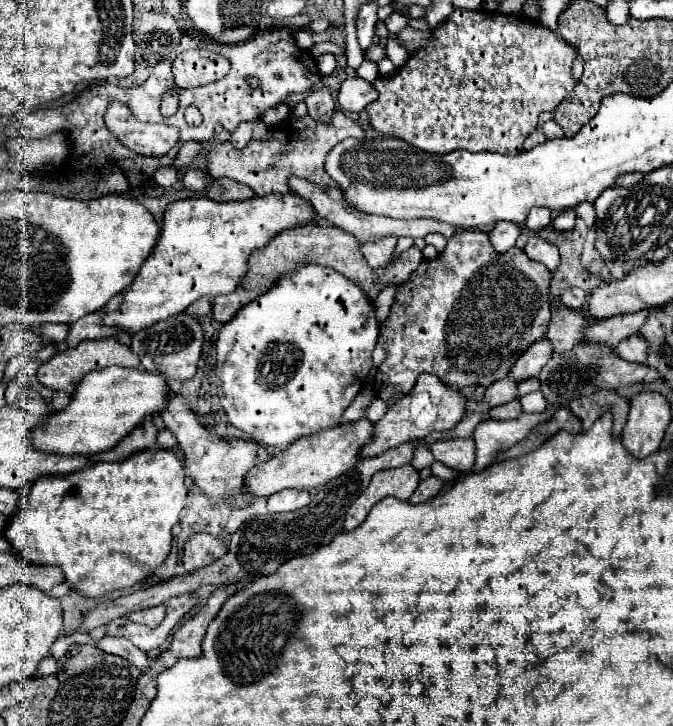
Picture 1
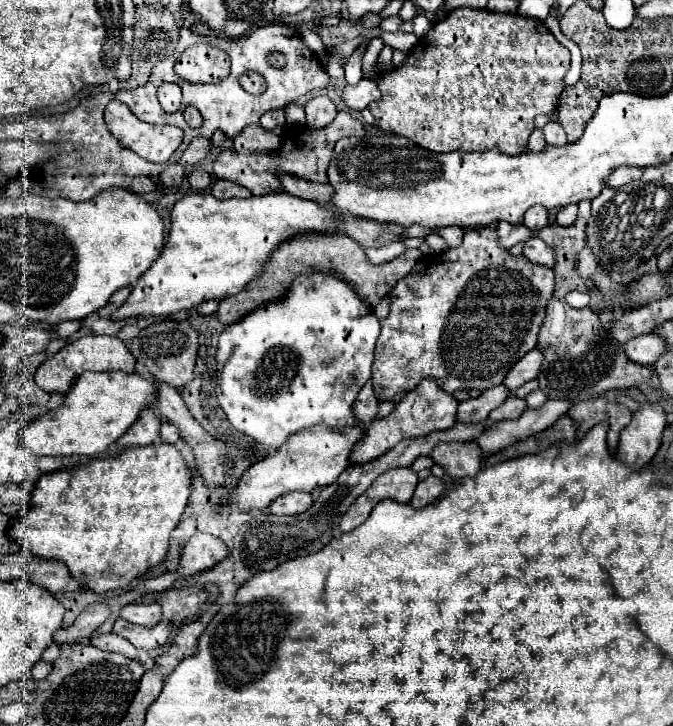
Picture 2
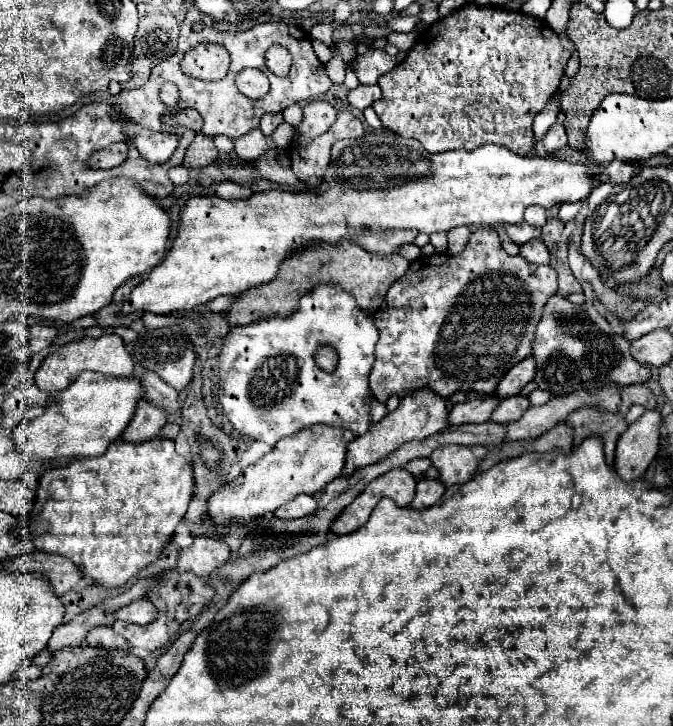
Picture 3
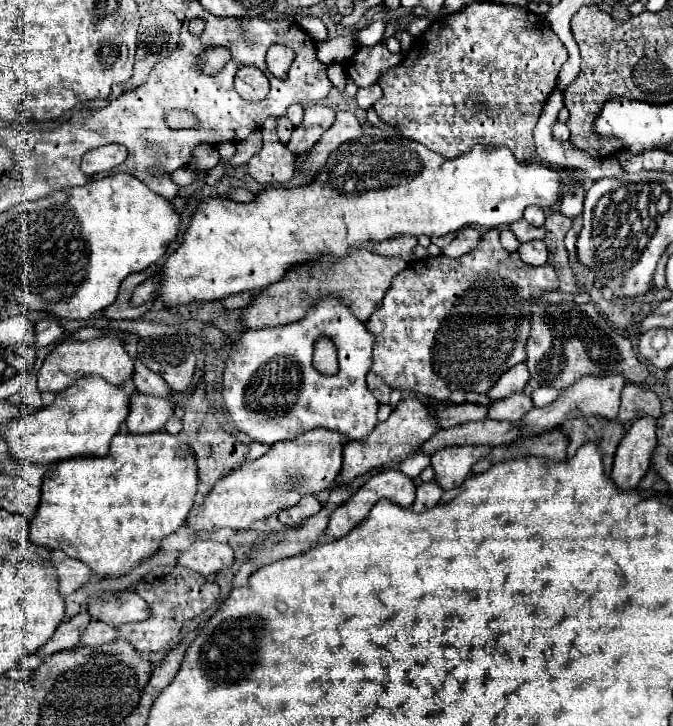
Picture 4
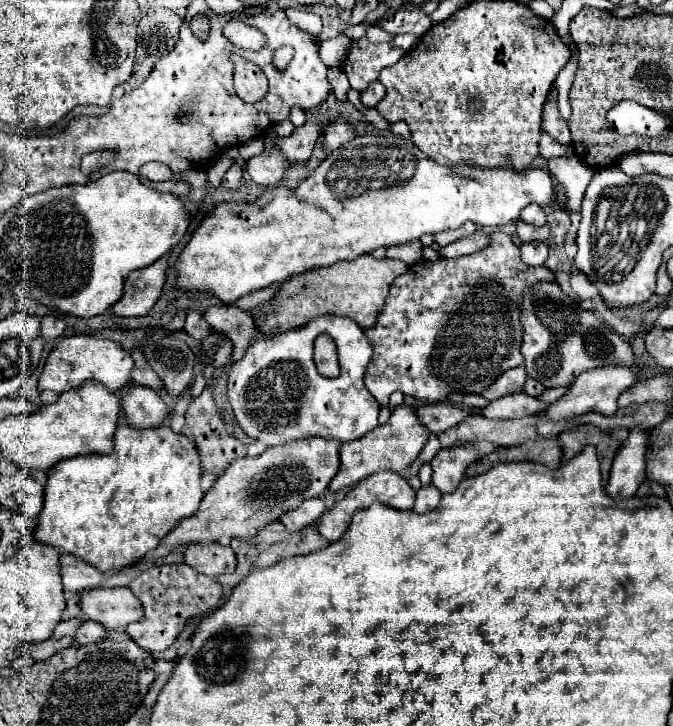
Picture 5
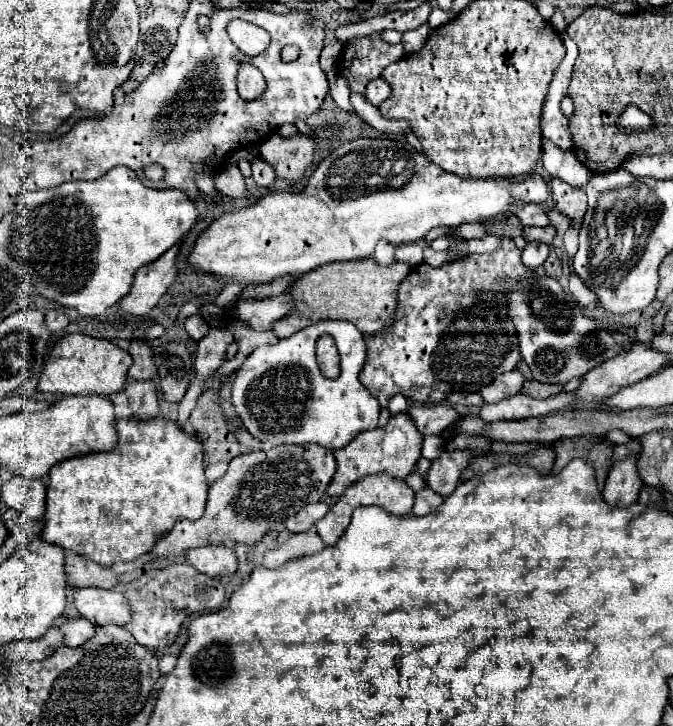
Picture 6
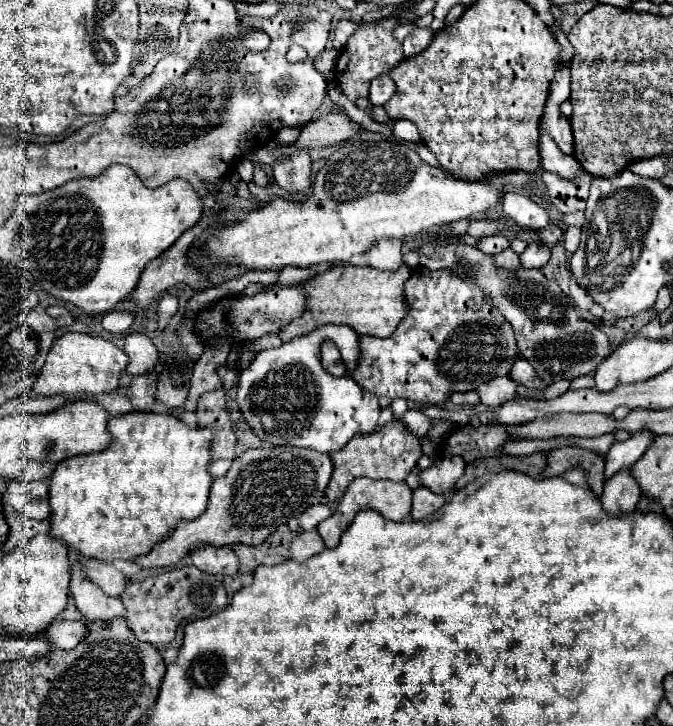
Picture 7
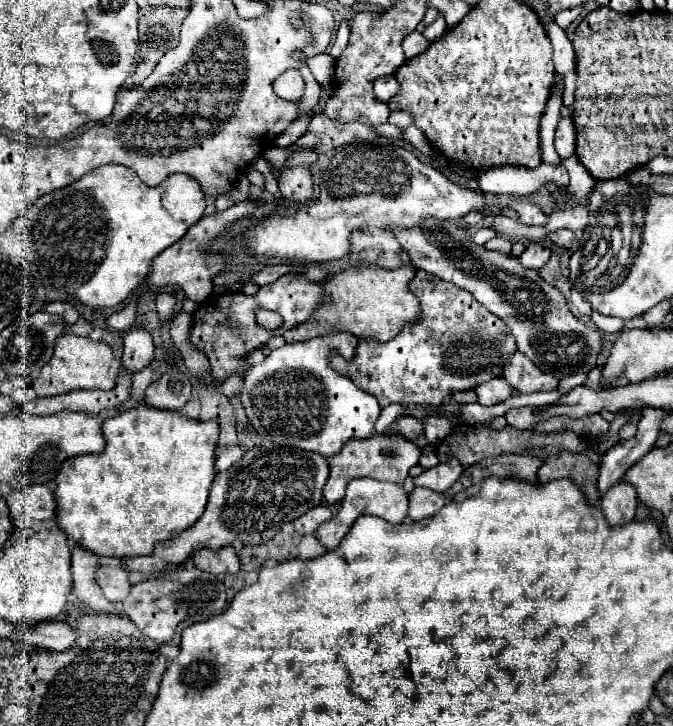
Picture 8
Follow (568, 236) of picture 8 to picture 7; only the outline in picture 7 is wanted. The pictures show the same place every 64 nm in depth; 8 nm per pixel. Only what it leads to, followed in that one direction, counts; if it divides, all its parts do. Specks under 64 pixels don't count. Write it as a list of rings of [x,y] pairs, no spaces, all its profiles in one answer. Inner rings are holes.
[[[548,224],[548,228],[542,228],[542,230],[536,230],[536,236],[540,242],[548,244],[548,246],[554,246],[560,236],[562,236],[562,230],[556,226],[556,224]]]

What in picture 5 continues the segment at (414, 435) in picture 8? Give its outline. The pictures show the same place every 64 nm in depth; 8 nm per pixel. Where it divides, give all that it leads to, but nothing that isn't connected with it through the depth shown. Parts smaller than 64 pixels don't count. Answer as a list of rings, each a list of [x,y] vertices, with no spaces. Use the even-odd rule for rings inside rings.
[[[426,404],[422,408],[416,410],[418,412],[418,418],[420,422],[432,432],[432,434],[440,434],[456,424],[460,424],[464,418],[468,416],[474,416],[474,412],[468,412],[468,410],[462,410],[458,406],[452,406],[452,404]]]

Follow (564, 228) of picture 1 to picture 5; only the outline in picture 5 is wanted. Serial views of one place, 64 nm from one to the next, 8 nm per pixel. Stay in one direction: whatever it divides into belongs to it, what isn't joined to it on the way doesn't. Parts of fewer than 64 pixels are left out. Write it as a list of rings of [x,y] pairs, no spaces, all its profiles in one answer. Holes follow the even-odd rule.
[[[578,158],[548,160],[548,170],[550,174],[554,174],[556,182],[560,182],[566,190],[566,210],[578,212],[584,198],[584,190],[592,180],[594,170],[588,164],[580,162]]]

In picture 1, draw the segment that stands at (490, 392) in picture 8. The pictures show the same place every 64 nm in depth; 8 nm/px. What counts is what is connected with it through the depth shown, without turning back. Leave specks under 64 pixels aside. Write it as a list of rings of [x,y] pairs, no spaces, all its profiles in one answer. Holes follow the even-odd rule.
[[[540,338],[540,342],[534,342],[514,364],[510,376],[516,380],[526,380],[532,376],[538,376],[542,366],[552,358],[552,344],[546,338]]]

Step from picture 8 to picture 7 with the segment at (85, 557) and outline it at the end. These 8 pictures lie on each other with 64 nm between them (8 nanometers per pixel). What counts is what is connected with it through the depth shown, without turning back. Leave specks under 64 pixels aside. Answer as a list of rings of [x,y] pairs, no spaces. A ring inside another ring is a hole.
[[[78,564],[72,566],[72,580],[70,580],[70,592],[76,602],[76,608],[82,612],[86,620],[112,620],[112,618],[126,618],[122,598],[112,598],[104,594],[96,584],[88,582],[82,568]]]

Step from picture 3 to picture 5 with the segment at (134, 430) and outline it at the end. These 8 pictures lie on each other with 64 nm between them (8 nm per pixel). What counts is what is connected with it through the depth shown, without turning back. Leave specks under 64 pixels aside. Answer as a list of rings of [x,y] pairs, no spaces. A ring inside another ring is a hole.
[[[132,386],[132,390],[124,394],[124,412],[132,428],[156,428],[166,420],[168,406],[154,390]]]

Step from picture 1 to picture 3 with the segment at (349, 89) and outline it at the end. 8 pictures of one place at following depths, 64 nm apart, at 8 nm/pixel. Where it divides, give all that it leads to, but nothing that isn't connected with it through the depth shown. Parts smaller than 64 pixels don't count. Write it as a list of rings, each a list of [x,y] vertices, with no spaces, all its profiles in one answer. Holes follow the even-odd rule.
[[[360,84],[358,88],[348,90],[348,104],[352,104],[352,106],[358,108],[358,110],[366,110],[366,108],[368,108],[372,102],[376,102],[380,96],[382,96],[382,90],[380,90],[378,84],[374,84],[374,86]]]

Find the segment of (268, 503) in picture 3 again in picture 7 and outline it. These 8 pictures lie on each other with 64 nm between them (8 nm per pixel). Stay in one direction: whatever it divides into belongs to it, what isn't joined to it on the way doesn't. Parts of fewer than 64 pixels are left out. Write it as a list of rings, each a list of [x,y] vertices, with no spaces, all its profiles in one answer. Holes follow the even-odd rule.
[[[276,446],[246,450],[232,462],[226,476],[212,482],[206,512],[196,520],[178,522],[172,536],[158,542],[146,556],[140,556],[136,564],[140,568],[172,566],[188,556],[190,550],[206,544],[262,544],[278,524],[286,524],[290,518],[300,516],[308,506],[322,502],[332,472],[334,464],[330,456],[310,448]]]

